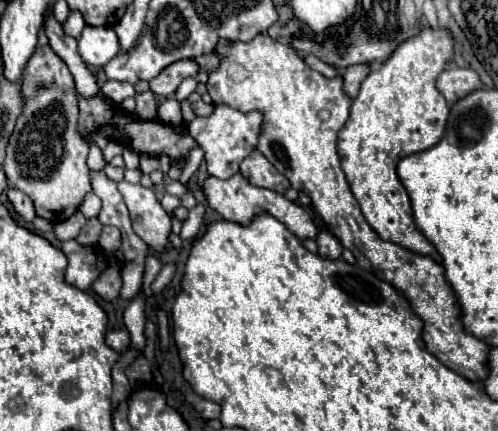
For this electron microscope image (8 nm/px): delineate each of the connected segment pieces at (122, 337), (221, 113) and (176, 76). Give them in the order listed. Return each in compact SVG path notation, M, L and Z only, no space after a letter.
M112 330L106 334L106 342L108 342L108 346L112 346L118 352L126 352L130 334L128 334L128 330Z
M214 106L214 114L208 118L194 118L188 124L188 132L204 150L208 174L226 180L238 172L240 162L254 150L256 138L260 134L260 124L262 124L262 118L256 112L240 114L238 110L232 110L230 106Z
M178 60L150 80L150 90L158 96L172 96L184 78L194 78L196 74L198 64L194 60Z

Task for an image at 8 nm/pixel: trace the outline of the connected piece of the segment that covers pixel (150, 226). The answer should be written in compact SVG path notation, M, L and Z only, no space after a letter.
M120 182L118 190L124 196L124 202L130 210L134 232L154 252L162 252L170 238L170 216L160 206L154 192L140 184L128 184L128 182Z

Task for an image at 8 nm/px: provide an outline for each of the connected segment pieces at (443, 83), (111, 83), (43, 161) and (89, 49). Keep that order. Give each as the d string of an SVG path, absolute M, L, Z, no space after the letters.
M458 66L446 68L436 80L436 88L442 92L442 96L448 102L456 102L464 94L470 94L472 90L476 90L480 86L482 86L480 78L478 78L478 74L474 70L458 68Z
M106 80L102 84L100 92L106 94L116 104L120 104L122 100L126 100L126 98L130 98L130 96L136 94L136 90L134 90L134 86L130 82L118 82L118 80Z
M48 44L36 48L30 56L22 78L22 94L26 106L8 142L4 172L10 186L24 190L36 202L38 216L56 224L80 208L82 198L92 192L92 176L86 166L88 142L76 132L78 100L72 74Z
M86 26L78 40L78 50L88 66L104 66L120 50L116 30L112 26Z

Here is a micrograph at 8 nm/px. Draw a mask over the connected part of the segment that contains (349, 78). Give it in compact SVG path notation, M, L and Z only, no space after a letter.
M350 66L346 68L346 72L342 74L342 80L344 80L344 94L354 100L360 92L360 84L362 80L370 74L370 66Z

